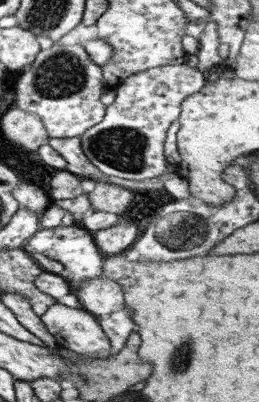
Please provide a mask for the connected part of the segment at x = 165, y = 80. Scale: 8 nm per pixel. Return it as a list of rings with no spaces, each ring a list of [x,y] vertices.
[[[180,62],[153,66],[123,79],[114,90],[113,103],[105,107],[103,118],[78,137],[83,154],[100,173],[123,180],[143,180],[175,172],[163,155],[165,130],[178,120],[180,102],[203,86],[202,71]]]

